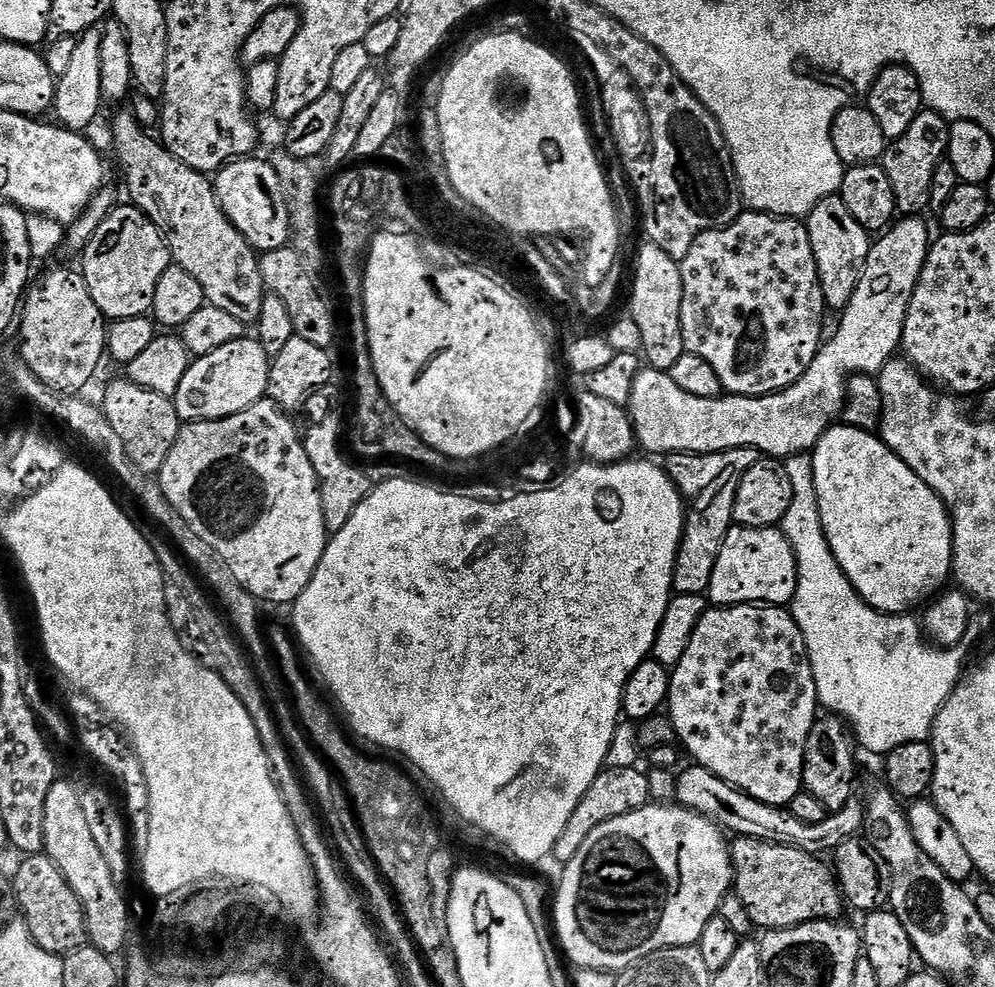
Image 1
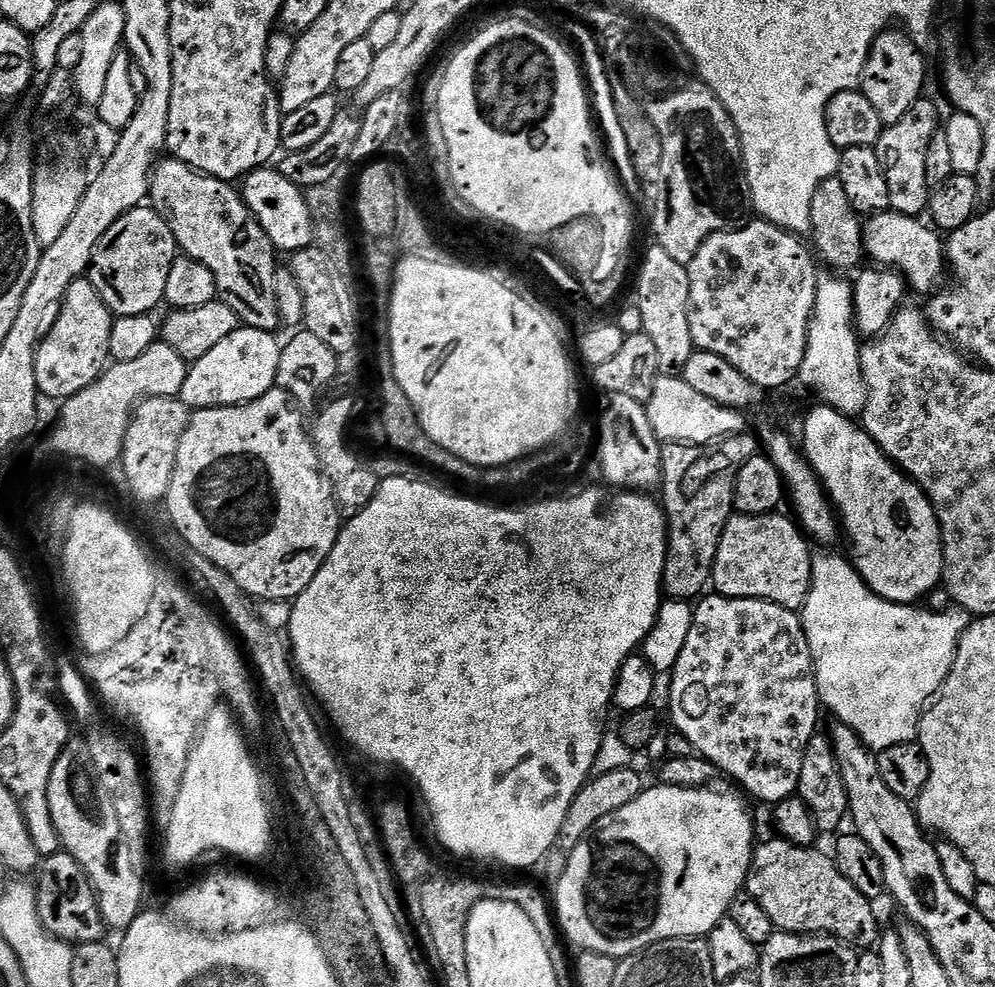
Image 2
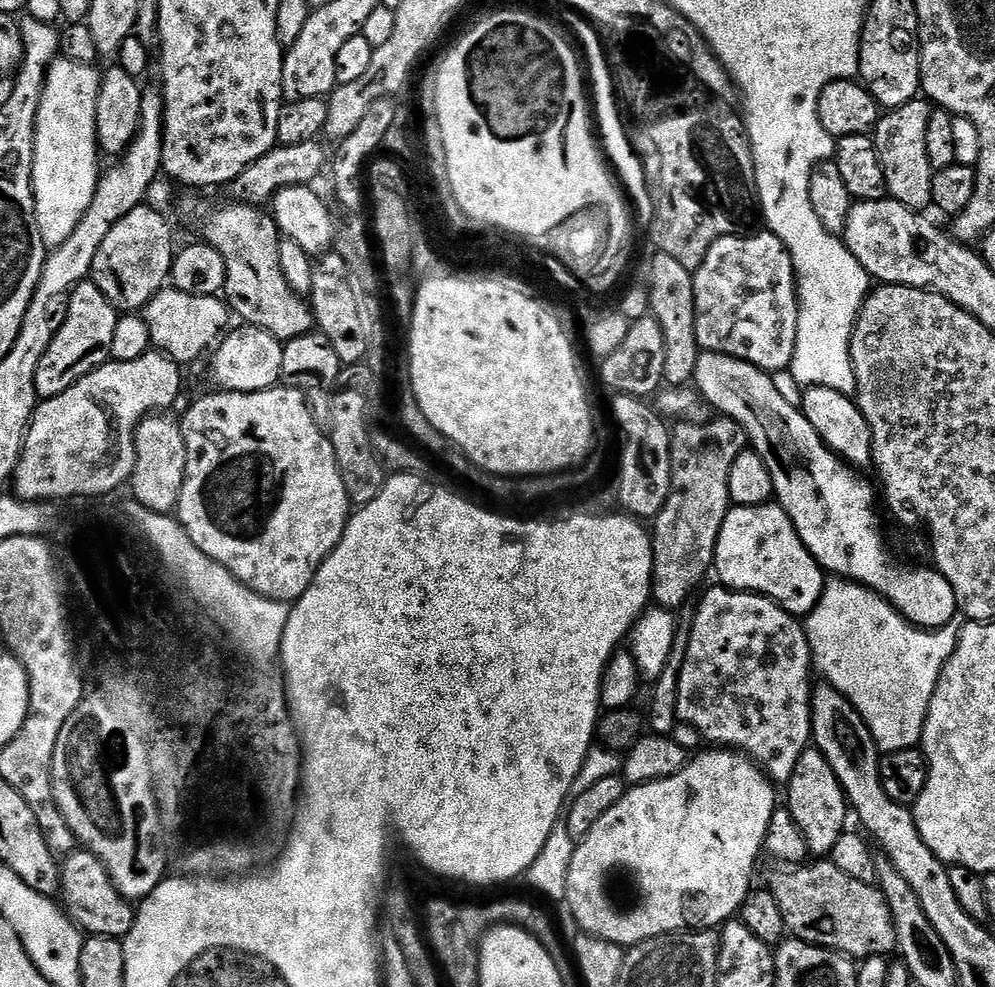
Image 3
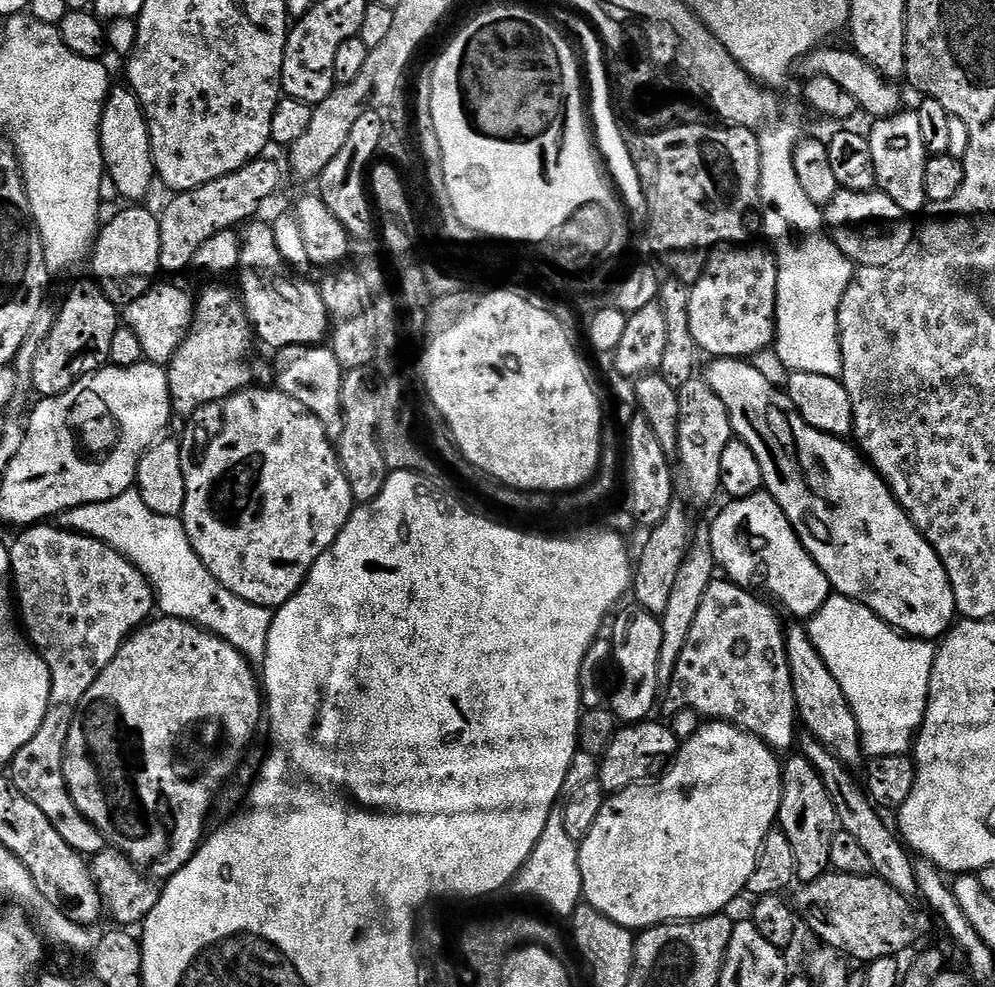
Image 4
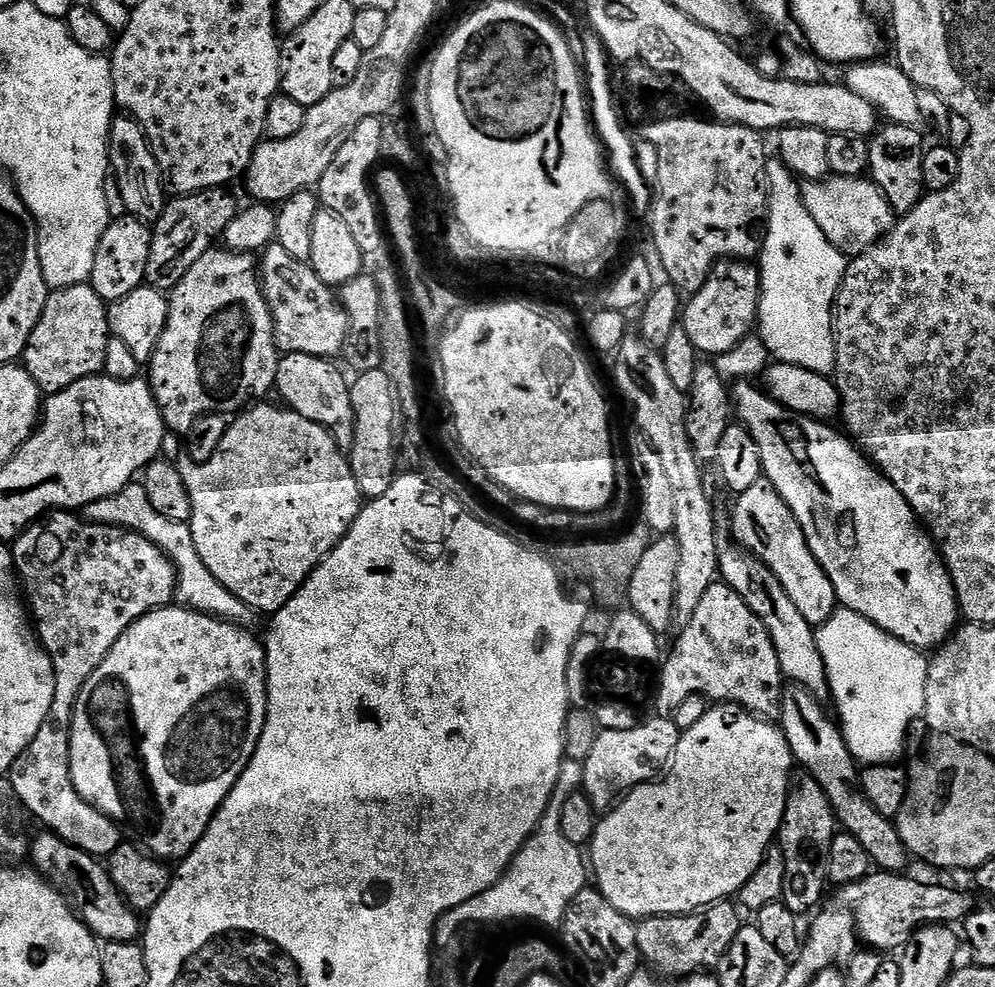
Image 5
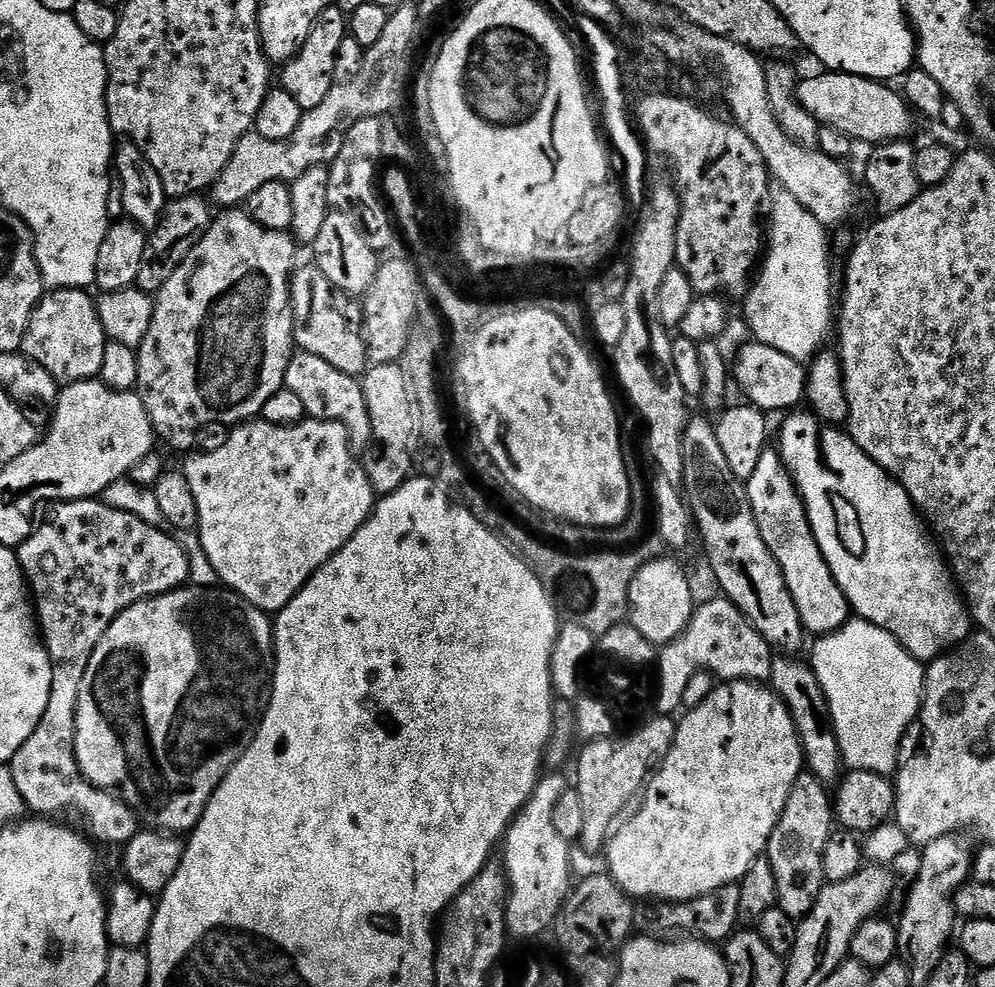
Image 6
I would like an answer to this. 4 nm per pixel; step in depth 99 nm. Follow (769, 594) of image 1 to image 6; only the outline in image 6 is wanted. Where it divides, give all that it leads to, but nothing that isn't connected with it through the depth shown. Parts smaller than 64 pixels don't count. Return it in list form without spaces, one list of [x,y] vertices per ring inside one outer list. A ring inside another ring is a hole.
[[[765,450],[762,458],[758,458],[754,474],[750,474],[746,481],[746,487],[762,542],[766,542],[770,554],[774,554],[782,570],[790,598],[794,598],[794,606],[798,606],[805,633],[812,635],[813,632],[813,637],[819,638],[838,631],[850,619],[848,599],[846,594],[842,594],[826,558],[820,552],[804,500],[796,490],[792,475],[784,467],[779,451]]]

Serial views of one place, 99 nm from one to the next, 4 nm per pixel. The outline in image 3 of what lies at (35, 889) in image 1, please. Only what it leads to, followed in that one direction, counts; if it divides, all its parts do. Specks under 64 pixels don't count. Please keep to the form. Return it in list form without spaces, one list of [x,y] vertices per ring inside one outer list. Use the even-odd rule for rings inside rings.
[[[87,850],[67,853],[60,864],[60,890],[63,907],[77,928],[88,936],[109,936],[115,940],[127,936],[138,915],[133,901],[127,900],[116,886],[106,866]]]

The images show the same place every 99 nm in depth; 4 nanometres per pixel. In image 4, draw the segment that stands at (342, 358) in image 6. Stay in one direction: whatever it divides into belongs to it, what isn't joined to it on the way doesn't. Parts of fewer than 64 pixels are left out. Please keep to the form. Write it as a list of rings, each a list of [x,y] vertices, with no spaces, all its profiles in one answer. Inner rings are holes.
[[[252,222],[243,229],[240,240],[240,288],[238,296],[248,315],[255,339],[271,350],[290,346],[320,346],[329,339],[330,325],[326,304],[322,302],[320,289],[315,283],[304,280],[303,275],[293,274],[292,267],[278,254],[274,246],[274,230],[271,223]]]

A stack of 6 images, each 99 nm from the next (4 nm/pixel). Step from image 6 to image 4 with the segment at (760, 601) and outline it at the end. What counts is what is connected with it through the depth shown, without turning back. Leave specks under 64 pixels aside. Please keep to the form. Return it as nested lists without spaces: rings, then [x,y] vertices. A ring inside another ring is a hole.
[[[789,627],[784,633],[786,638],[786,654],[790,662],[790,674],[794,682],[794,698],[796,699],[796,714],[801,725],[806,727],[807,735],[812,736],[830,754],[834,754],[849,766],[856,766],[865,759],[866,753],[860,745],[860,731],[858,722],[854,718],[854,710],[842,694],[842,686],[838,686],[838,678],[830,674],[826,662],[822,662],[822,654],[814,646],[807,627]],[[861,759],[861,760],[860,760]],[[860,760],[860,761],[859,761]]]

